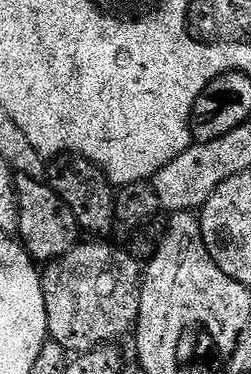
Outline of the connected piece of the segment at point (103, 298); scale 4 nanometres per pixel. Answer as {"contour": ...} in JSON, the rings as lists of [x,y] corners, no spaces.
{"contour":[[[104,239],[85,240],[57,261],[47,262],[43,270],[48,335],[51,340],[61,344],[69,354],[89,353],[100,345],[119,342],[119,337],[124,337],[127,333],[129,336],[135,330],[140,314],[140,292],[144,286],[142,265],[127,248],[119,249],[116,245],[107,245],[108,243]]]}

